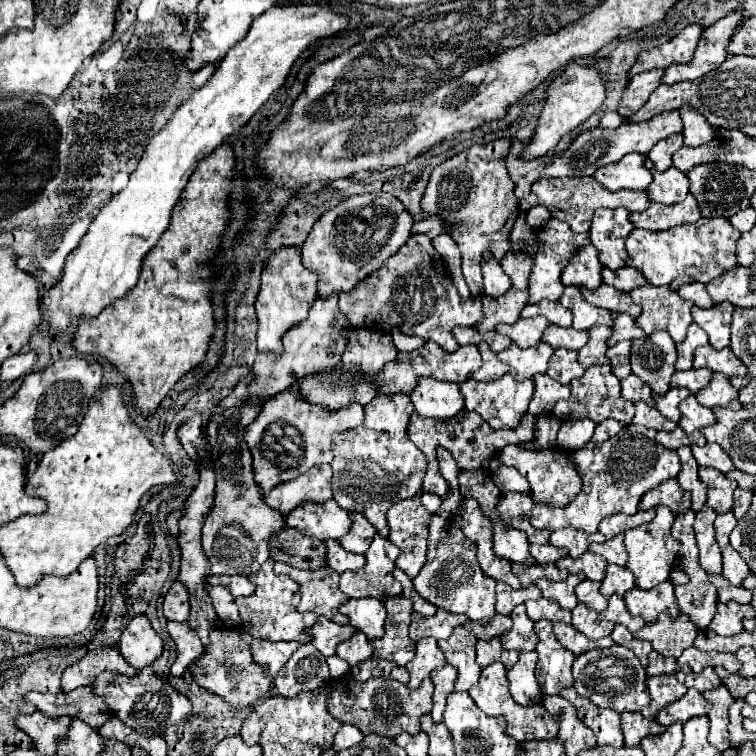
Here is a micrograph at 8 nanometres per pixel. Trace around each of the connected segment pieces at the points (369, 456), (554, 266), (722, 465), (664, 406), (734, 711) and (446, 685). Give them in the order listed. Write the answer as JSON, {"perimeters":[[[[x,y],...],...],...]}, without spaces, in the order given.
{"perimeters":[[[[378,395],[364,407],[364,423],[360,427],[336,433],[334,437],[334,461],[330,463],[334,471],[334,499],[342,509],[362,513],[382,537],[388,537],[386,511],[398,501],[414,497],[422,491],[426,459],[406,433],[412,413],[414,405],[408,395]]],[[[550,219],[548,225],[544,225],[540,229],[540,249],[534,257],[534,269],[530,273],[530,281],[528,281],[528,303],[538,303],[542,299],[548,299],[548,301],[558,301],[562,291],[564,291],[564,285],[560,281],[560,273],[562,269],[568,265],[568,261],[572,259],[572,253],[578,249],[578,247],[584,247],[590,243],[590,237],[588,233],[574,233],[568,223],[562,223],[558,219]]],[[[706,443],[704,447],[698,447],[698,445],[692,445],[692,455],[696,457],[698,465],[702,467],[712,467],[720,473],[728,473],[734,469],[734,463],[730,459],[730,455],[716,443]]],[[[672,387],[666,395],[656,395],[656,397],[654,397],[654,403],[656,403],[656,409],[658,409],[664,417],[668,417],[670,421],[678,423],[678,419],[680,419],[678,403],[680,403],[682,399],[686,399],[688,395],[690,395],[690,393],[688,393],[688,389]]],[[[736,699],[730,705],[730,725],[728,725],[728,731],[730,731],[730,745],[732,747],[740,747],[742,743],[750,741],[750,733],[744,731],[744,727],[742,727],[742,715],[740,715],[742,705],[744,705],[744,699]]],[[[444,665],[440,669],[436,669],[436,673],[432,673],[432,681],[434,681],[434,707],[432,707],[432,719],[436,723],[442,721],[442,713],[446,707],[446,697],[454,691],[454,683],[456,683],[456,669],[452,665]]]]}

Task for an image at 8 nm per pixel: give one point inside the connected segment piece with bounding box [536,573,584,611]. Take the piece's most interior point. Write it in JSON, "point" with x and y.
{"point":[562,591]}

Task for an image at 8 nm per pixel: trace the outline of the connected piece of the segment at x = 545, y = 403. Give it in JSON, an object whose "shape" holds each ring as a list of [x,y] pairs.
{"shape":[[[536,375],[534,377],[534,397],[530,401],[530,413],[532,415],[550,415],[552,407],[558,399],[568,399],[570,387],[554,381],[548,375]]]}

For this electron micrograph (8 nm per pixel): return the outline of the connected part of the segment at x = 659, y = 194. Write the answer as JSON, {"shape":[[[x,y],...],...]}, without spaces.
{"shape":[[[646,159],[646,169],[652,173],[652,185],[648,185],[646,189],[652,201],[664,203],[664,205],[674,205],[678,201],[684,201],[684,197],[688,195],[690,183],[682,171],[678,171],[676,167],[670,167],[664,173],[660,173],[654,169],[650,159]]]}

